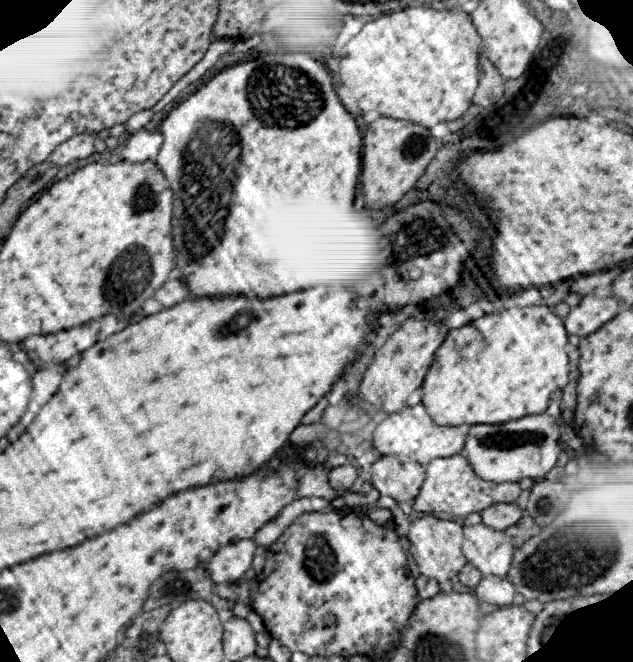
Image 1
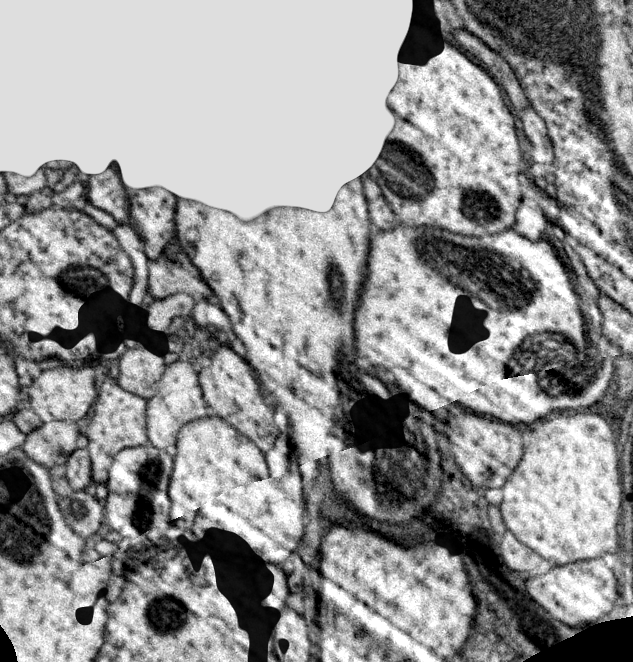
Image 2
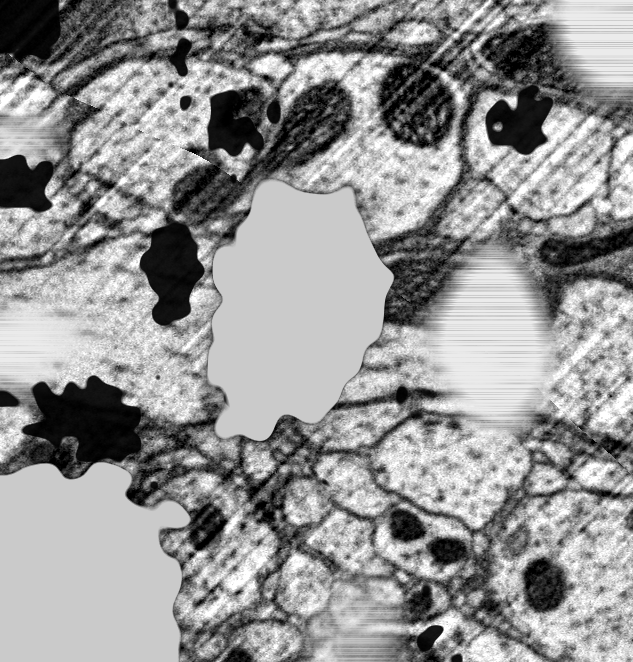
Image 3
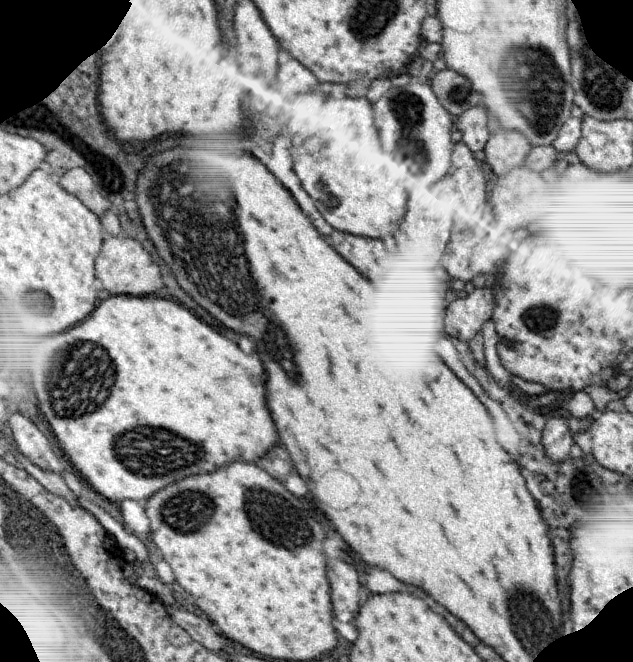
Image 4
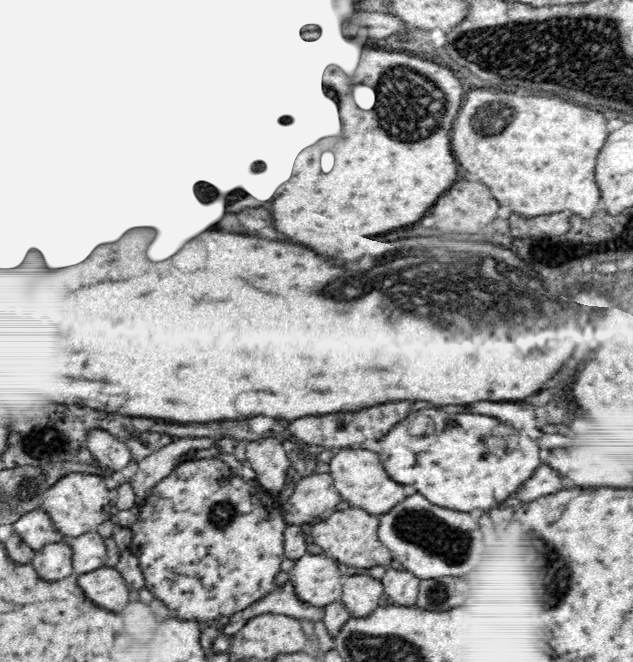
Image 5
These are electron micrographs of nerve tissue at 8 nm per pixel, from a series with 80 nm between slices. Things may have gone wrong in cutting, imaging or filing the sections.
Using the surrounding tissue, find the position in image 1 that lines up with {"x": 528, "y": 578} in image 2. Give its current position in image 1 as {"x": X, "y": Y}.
{"x": 509, "y": 76}

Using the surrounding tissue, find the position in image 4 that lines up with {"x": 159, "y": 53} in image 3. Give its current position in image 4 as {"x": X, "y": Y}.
{"x": 198, "y": 615}

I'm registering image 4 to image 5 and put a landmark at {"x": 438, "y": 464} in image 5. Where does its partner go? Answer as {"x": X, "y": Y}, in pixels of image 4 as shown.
{"x": 365, "y": 181}

